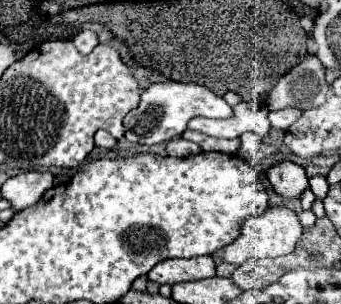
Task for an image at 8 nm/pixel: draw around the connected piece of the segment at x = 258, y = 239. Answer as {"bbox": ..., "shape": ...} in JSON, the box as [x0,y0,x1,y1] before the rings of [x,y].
{"bbox":[224,207,302,265],"shape":[[[270,207],[262,215],[248,217],[242,223],[238,239],[224,247],[224,261],[232,263],[232,265],[242,265],[244,261],[248,261],[252,257],[264,259],[264,257],[288,255],[294,251],[294,245],[300,239],[300,235],[302,235],[302,225],[294,211],[290,211],[286,207]]]}

